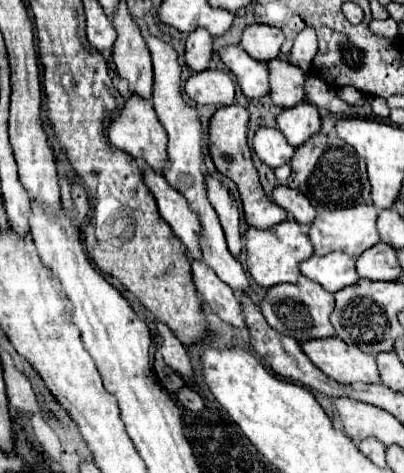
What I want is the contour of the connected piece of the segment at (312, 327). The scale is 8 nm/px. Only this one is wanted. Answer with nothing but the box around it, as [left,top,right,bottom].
[261,277,335,341]

